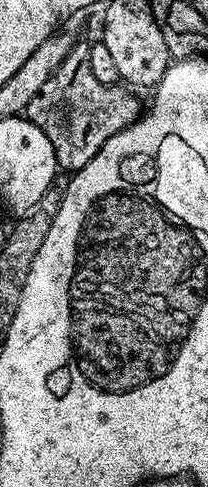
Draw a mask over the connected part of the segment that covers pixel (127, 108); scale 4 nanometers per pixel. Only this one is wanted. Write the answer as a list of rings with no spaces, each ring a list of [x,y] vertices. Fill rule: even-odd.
[[[76,41],[69,56],[61,60],[61,68],[45,80],[41,92],[29,100],[25,111],[25,117],[49,136],[56,167],[63,172],[74,172],[89,164],[89,160],[101,152],[105,140],[117,136],[117,132],[132,126],[141,117],[141,106],[139,110],[139,102],[131,95],[134,93],[130,89],[119,84],[101,84],[101,80],[93,76],[93,68],[89,64],[90,51],[88,43]]]

